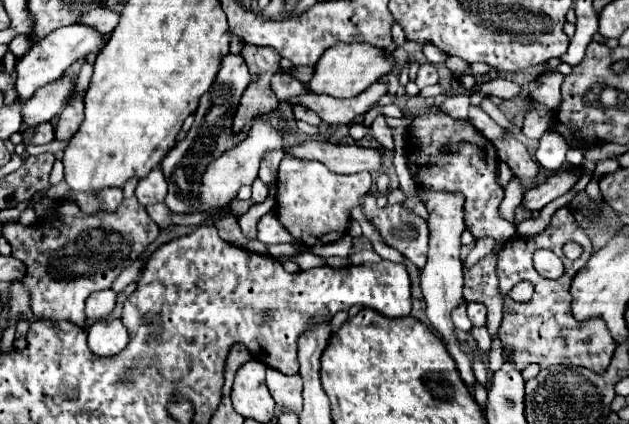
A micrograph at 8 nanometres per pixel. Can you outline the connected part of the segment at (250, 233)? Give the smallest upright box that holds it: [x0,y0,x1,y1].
[239,197,273,239]

